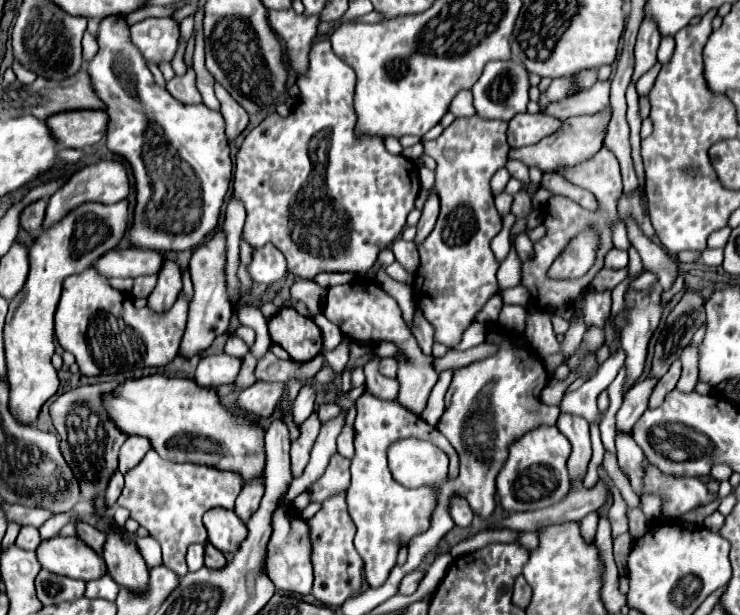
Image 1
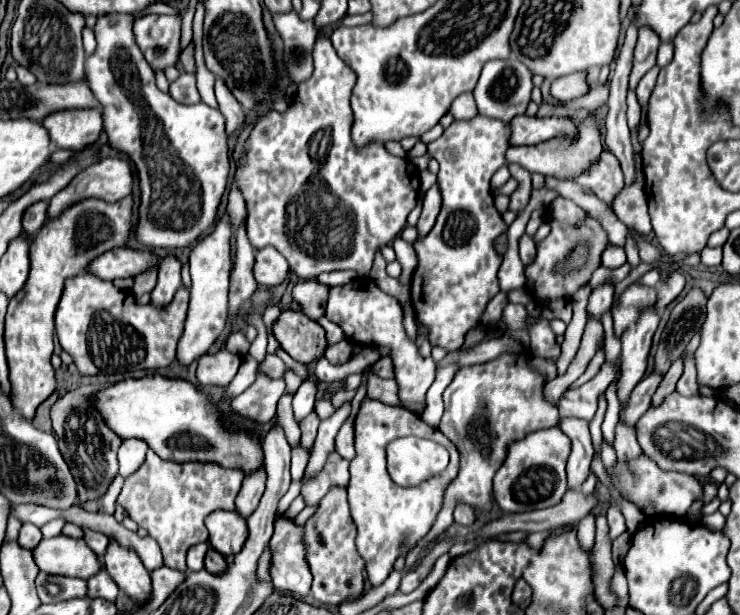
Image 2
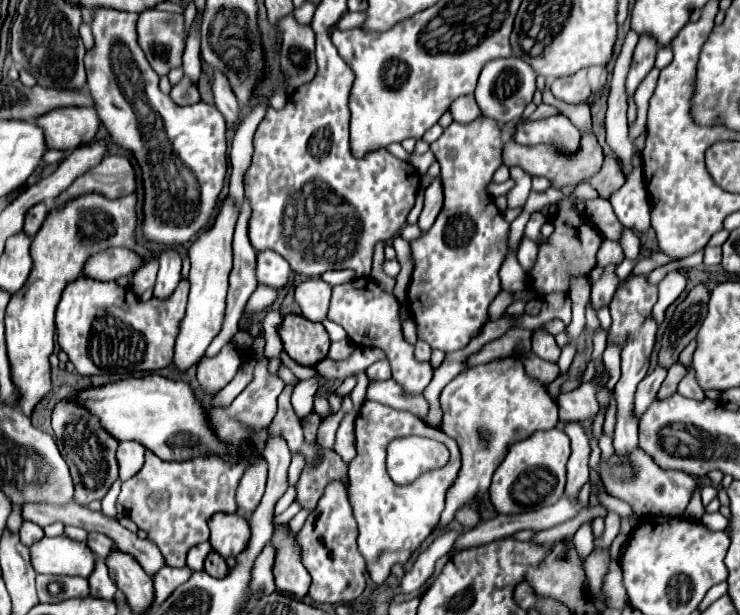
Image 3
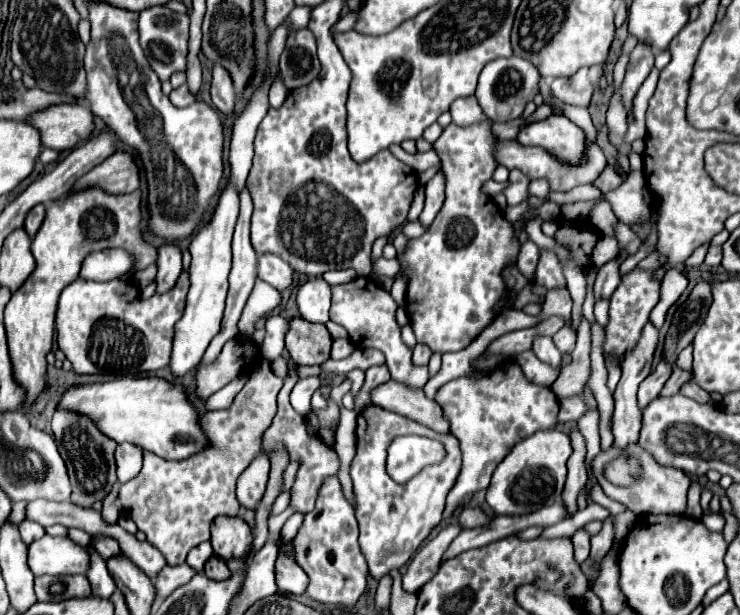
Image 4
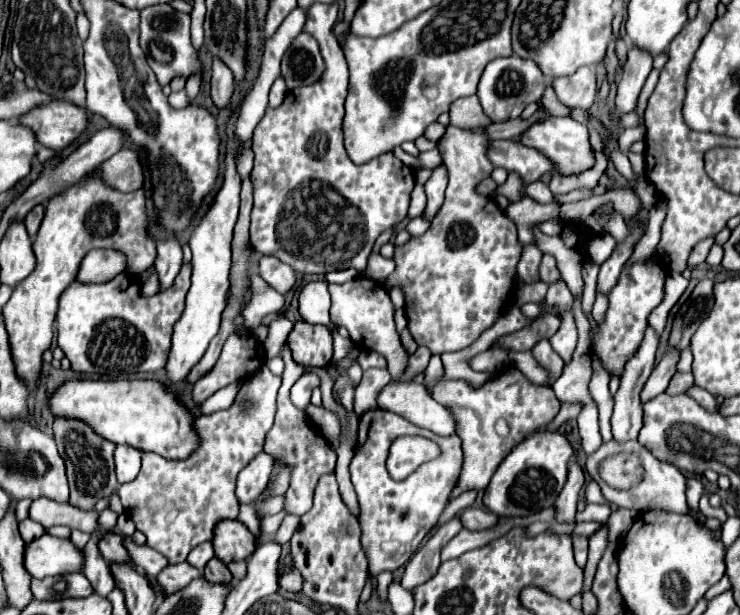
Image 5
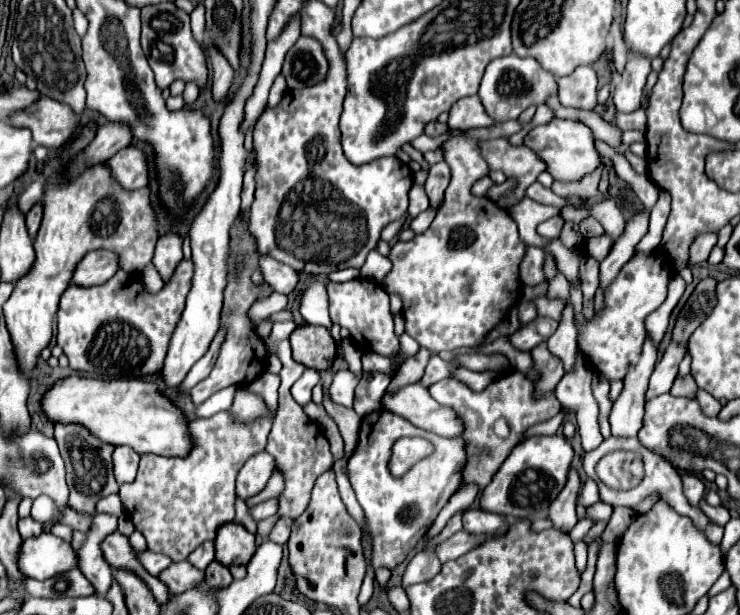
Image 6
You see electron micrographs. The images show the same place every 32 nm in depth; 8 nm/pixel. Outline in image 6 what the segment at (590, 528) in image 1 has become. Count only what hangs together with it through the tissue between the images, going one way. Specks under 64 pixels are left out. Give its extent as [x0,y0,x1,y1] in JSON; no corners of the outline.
[574,540,586,574]

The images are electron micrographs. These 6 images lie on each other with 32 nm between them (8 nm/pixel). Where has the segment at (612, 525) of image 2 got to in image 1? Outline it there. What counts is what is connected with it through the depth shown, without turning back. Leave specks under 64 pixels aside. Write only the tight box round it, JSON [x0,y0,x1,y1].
[608,492,628,538]

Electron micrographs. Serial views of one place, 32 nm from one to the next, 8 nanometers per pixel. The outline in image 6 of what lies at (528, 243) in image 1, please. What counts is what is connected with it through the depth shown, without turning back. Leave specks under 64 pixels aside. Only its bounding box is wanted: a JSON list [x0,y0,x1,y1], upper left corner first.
[520,246,546,286]

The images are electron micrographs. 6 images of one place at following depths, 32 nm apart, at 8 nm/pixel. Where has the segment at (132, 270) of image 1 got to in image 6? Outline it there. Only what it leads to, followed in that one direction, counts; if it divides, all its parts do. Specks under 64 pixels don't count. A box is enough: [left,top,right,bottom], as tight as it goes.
[72,252,118,286]

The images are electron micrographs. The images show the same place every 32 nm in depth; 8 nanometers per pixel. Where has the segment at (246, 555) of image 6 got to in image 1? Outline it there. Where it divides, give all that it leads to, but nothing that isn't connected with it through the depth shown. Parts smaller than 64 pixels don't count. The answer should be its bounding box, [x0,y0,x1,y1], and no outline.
[204,508,246,552]

